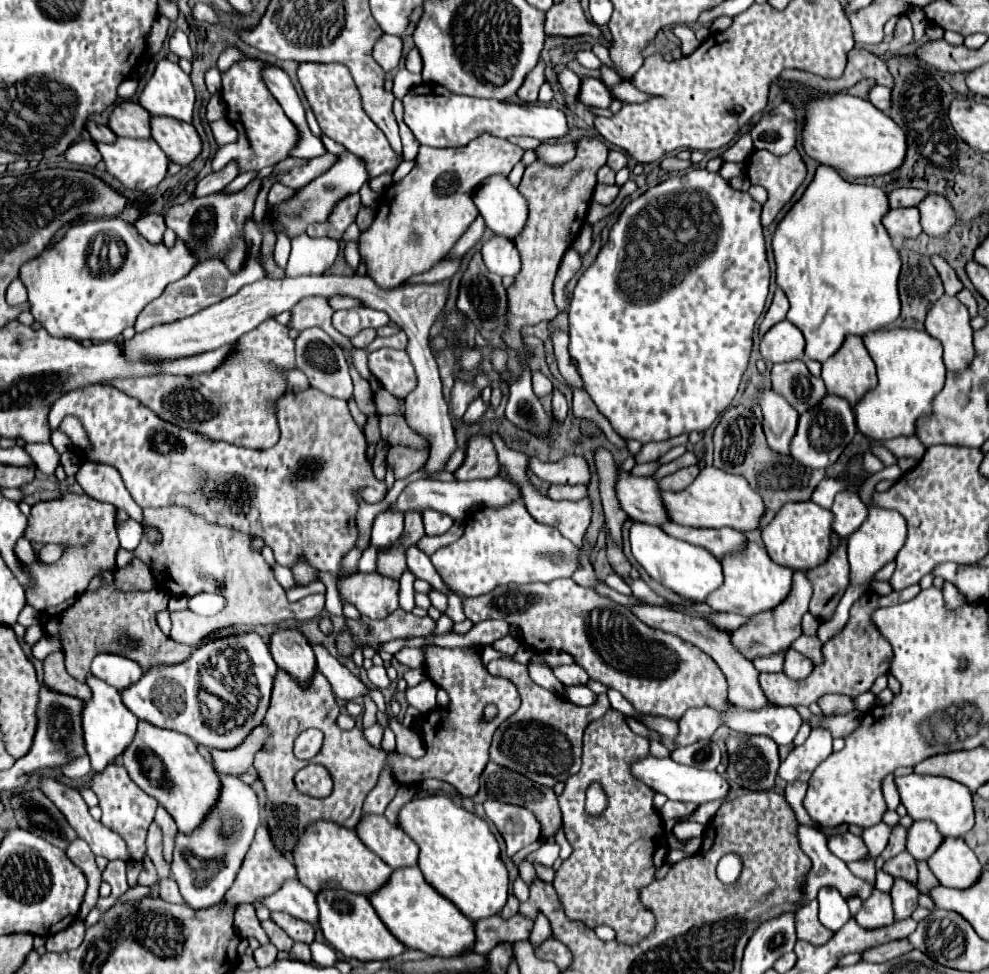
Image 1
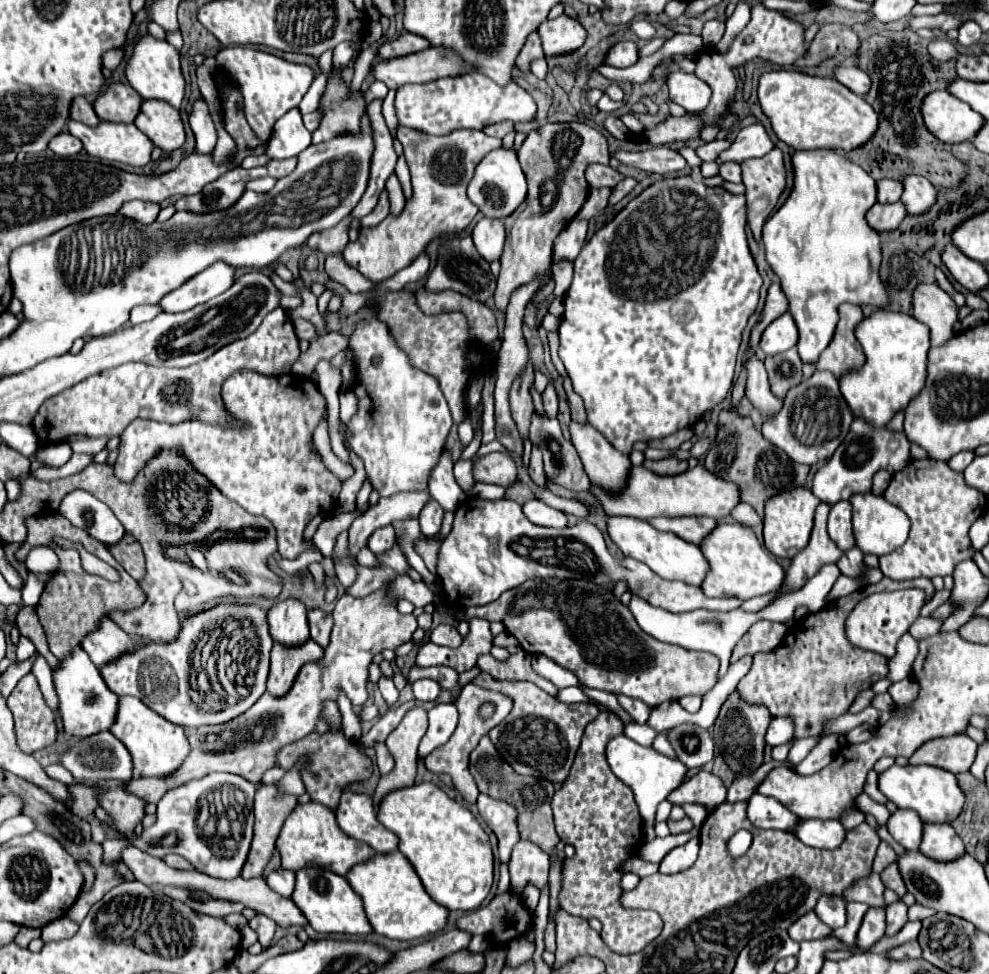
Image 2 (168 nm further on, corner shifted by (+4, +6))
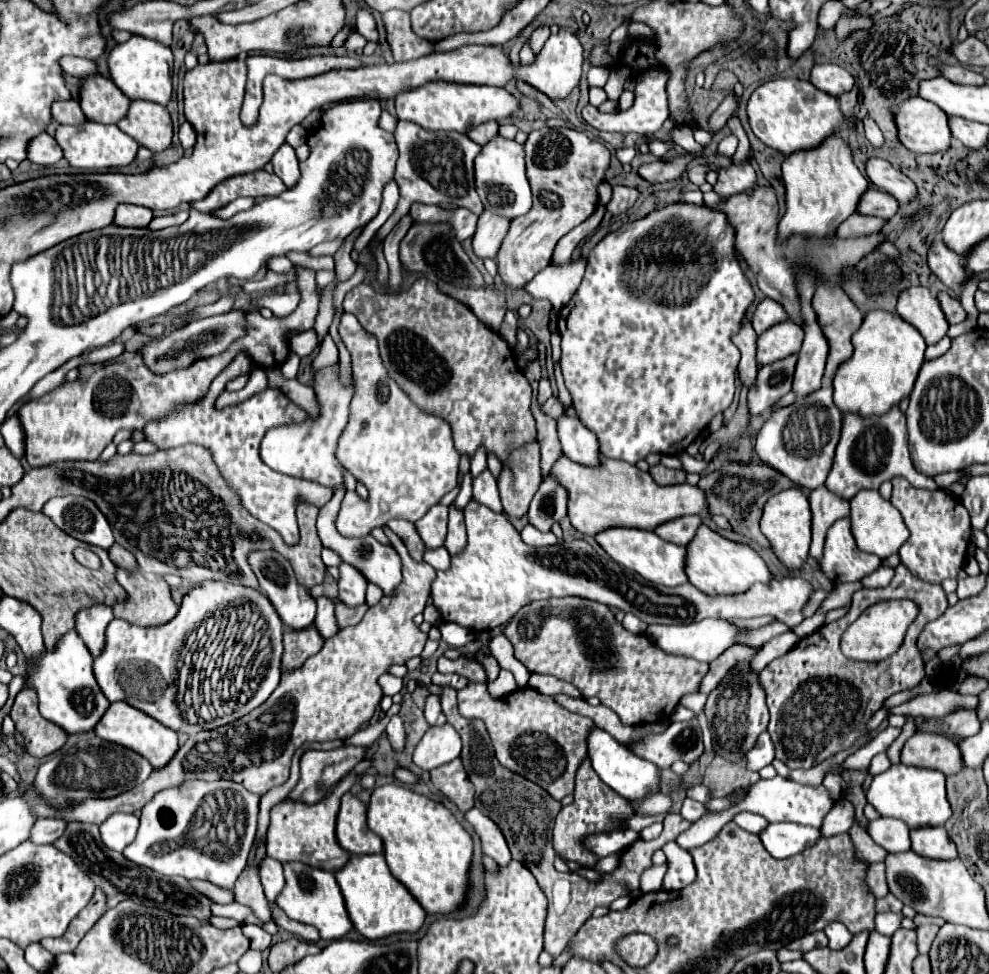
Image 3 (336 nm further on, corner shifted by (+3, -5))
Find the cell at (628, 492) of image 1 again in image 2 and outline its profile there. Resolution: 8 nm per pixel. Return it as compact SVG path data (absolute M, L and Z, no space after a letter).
M571 422L571 442L577 448L591 484L605 486L605 490L621 490L629 478L631 462L611 442L603 438L593 426Z

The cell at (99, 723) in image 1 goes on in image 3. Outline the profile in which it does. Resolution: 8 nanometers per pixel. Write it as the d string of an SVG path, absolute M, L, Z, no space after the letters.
M76 629L60 637L54 649L44 649L36 665L28 661L26 675L28 675L28 685L34 687L38 693L40 715L60 725L70 735L80 731L92 731L110 705L104 693L98 689L98 683L92 673L92 655L86 649L84 641L78 637Z

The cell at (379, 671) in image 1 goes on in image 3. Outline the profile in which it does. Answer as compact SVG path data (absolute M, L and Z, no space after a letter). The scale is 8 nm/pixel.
M394 715L386 727L386 735L388 735L388 741L392 745L394 751L404 751L406 747L406 733L404 733L404 725L402 725L402 719L398 715Z

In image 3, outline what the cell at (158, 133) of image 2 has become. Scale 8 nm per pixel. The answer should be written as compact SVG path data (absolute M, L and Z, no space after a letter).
M132 101L126 117L116 125L150 151L164 151L172 143L170 113L158 103Z

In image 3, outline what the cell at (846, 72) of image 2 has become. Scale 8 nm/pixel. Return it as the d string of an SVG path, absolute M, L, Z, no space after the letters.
M822 63L822 65L812 67L810 83L820 91L838 97L842 91L852 89L854 79L846 69L842 69L838 65L832 65L832 63Z

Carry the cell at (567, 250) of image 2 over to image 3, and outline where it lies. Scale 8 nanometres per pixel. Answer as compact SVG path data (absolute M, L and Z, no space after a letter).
M576 255L564 265L548 265L526 285L526 291L536 299L552 299L554 311L560 311L576 293L584 267L586 259L582 255Z

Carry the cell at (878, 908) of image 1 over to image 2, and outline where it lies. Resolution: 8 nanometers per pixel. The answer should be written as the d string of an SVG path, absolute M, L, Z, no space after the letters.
M877 906L869 908L861 928L857 932L857 944L861 946L861 950L871 948L881 936L885 934L885 910L877 910Z

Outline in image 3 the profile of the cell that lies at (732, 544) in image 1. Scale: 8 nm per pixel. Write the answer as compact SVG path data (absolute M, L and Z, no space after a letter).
M676 517L674 521L666 521L666 525L660 525L654 533L664 541L686 547L700 523L702 523L700 517Z

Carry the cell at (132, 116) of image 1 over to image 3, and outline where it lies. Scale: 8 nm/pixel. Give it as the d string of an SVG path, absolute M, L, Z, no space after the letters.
M96 73L80 81L80 107L86 119L98 123L116 123L126 117L130 99L104 75Z

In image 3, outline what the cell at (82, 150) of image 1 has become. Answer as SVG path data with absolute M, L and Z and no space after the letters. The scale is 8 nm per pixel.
M40 133L38 137L30 139L26 153L28 153L28 161L38 165L52 165L62 159L62 149L56 145L54 137L50 137L48 133Z

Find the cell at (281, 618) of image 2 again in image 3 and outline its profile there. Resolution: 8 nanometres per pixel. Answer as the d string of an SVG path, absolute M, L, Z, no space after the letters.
M252 551L248 553L248 563L254 571L254 575L260 581L260 589L268 595L268 599L272 601L272 605L276 607L280 619L284 621L284 625L288 629L306 629L314 623L314 615L316 615L316 601L310 595L310 589L302 587L294 575L292 565L286 561L286 557L282 557L278 551Z

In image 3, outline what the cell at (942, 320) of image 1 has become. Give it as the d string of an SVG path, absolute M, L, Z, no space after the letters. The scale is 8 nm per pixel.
M910 287L898 295L896 313L914 325L928 345L938 343L946 331L948 321L938 305L938 299L926 287Z

